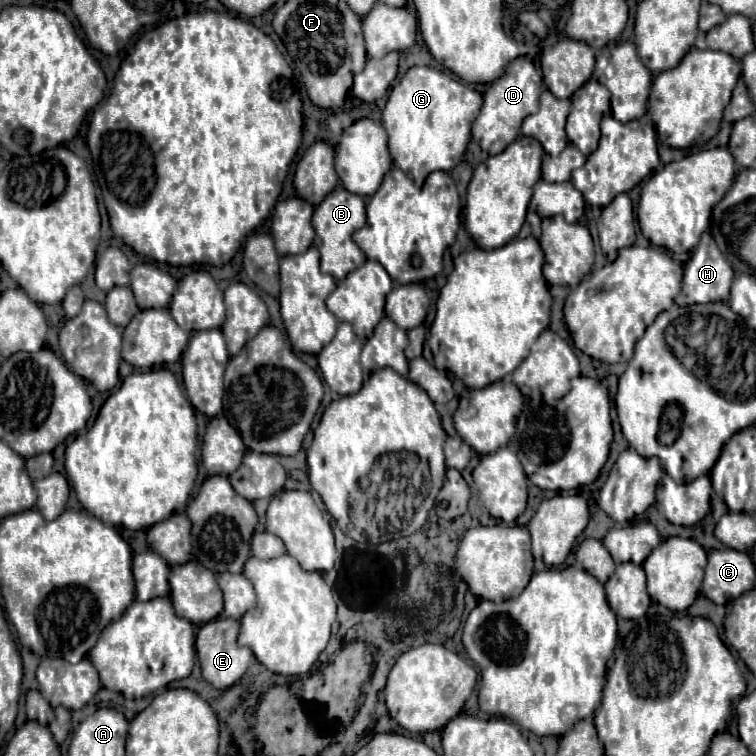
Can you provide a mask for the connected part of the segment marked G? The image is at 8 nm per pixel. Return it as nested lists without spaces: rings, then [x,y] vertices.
[[[428,66],[410,68],[390,90],[382,124],[388,132],[388,148],[394,164],[420,188],[430,172],[450,172],[470,140],[470,126],[482,108],[482,96],[442,70]]]

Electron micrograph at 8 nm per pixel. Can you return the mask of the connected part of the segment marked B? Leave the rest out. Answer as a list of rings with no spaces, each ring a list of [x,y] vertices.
[[[336,186],[314,210],[312,226],[316,232],[316,248],[320,250],[320,268],[322,272],[334,276],[336,280],[344,280],[348,272],[354,268],[360,268],[366,262],[366,256],[352,240],[352,234],[366,224],[366,210],[364,210],[364,198],[352,192],[346,192],[346,188]]]

